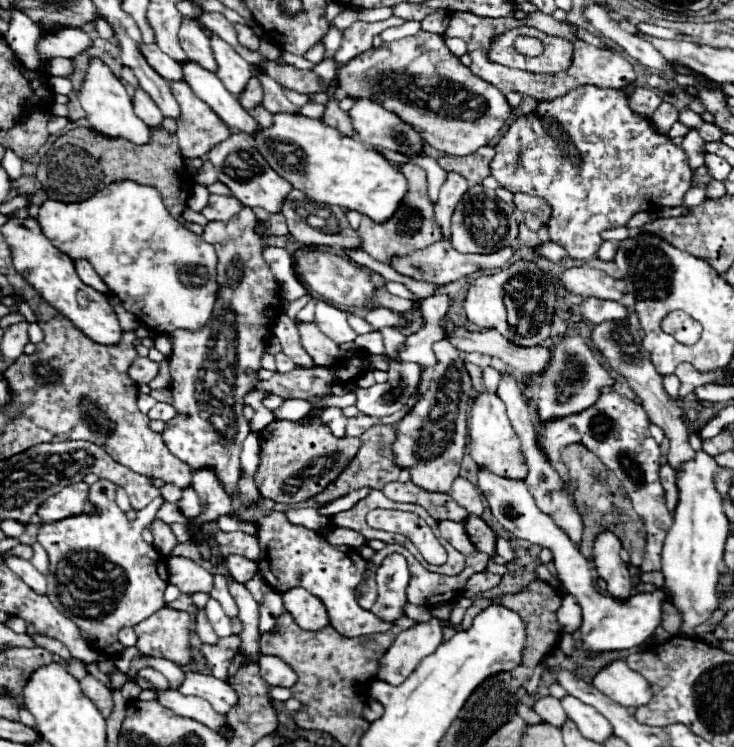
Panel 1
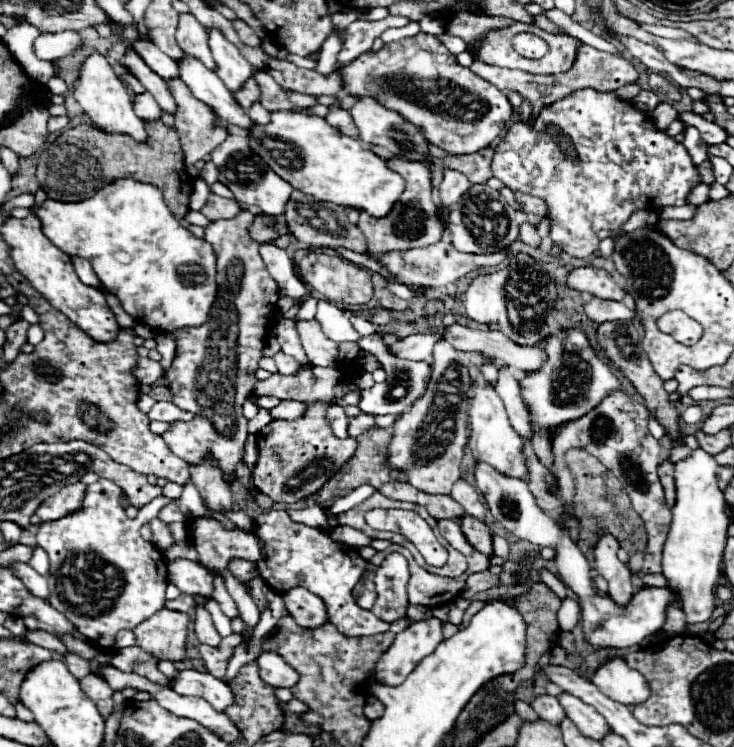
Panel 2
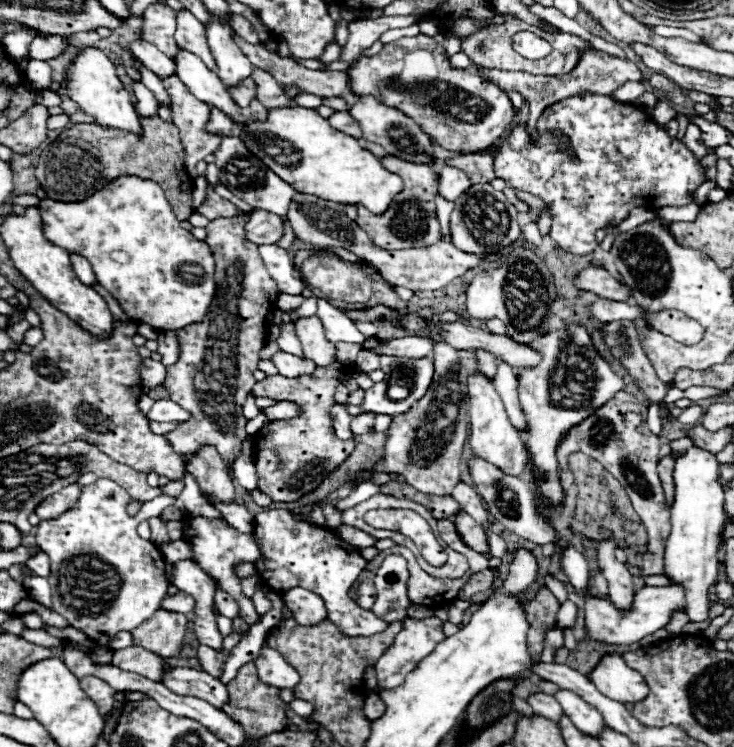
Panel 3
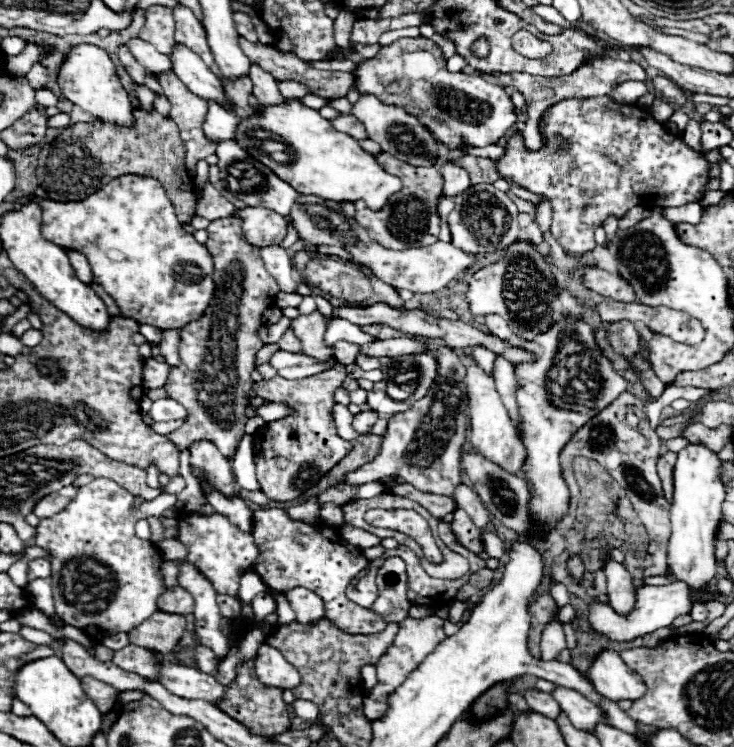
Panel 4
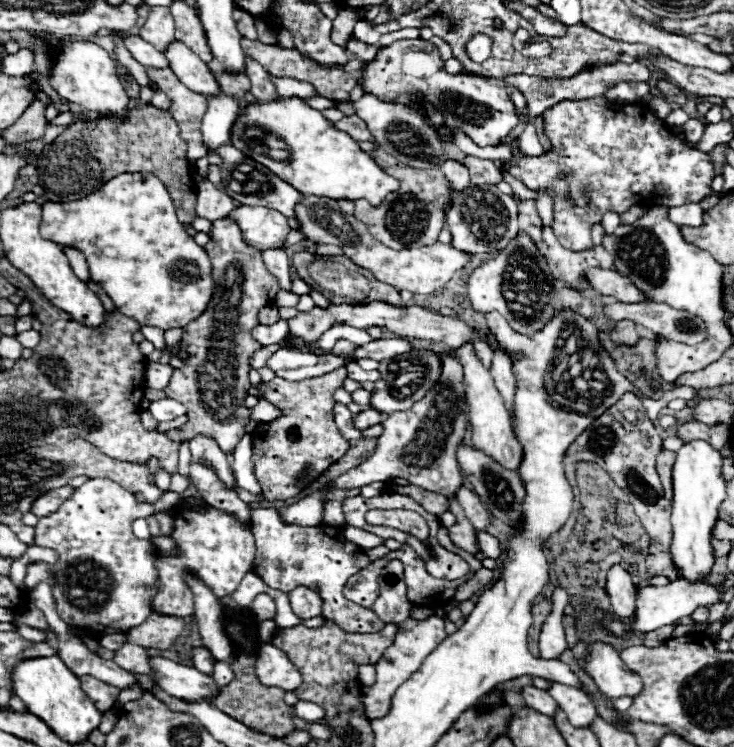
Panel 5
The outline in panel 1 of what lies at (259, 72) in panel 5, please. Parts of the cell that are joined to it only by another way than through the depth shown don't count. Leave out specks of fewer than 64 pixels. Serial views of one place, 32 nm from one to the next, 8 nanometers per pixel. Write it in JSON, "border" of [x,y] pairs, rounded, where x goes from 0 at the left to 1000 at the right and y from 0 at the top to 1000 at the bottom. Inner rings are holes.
{"border":[[[354,99],[351,102],[357,118],[360,118],[360,134],[357,142],[368,150],[368,153],[379,153],[379,150],[406,150],[406,145],[387,129],[381,112],[368,104],[365,99]]]}

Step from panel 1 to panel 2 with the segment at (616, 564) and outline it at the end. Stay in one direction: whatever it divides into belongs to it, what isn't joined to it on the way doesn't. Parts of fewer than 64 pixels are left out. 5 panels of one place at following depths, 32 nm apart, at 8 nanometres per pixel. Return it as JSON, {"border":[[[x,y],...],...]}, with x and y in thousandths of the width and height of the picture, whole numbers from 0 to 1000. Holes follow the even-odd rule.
{"border":[[[826,715],[809,731],[809,752],[812,752],[812,766],[828,779],[828,798],[839,809],[853,811],[864,798],[864,784],[856,758],[842,750],[842,736],[845,736],[842,723]]]}

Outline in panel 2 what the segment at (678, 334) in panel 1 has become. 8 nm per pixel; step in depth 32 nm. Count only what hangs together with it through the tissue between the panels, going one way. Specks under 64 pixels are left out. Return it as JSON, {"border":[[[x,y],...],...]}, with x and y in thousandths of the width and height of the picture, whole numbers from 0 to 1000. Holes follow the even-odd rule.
{"border":[[[916,415],[916,418],[907,418],[905,423],[899,423],[896,426],[896,439],[902,444],[918,450],[918,455],[924,455],[935,463],[948,461],[956,450],[956,436],[926,415]]]}

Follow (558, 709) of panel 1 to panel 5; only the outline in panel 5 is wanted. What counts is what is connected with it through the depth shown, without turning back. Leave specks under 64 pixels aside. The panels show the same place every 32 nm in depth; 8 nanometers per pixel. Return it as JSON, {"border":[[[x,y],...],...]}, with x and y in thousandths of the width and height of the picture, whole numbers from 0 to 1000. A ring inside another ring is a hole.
{"border":[[[717,918],[717,921],[711,924],[711,932],[714,932],[717,942],[719,942],[725,950],[730,950],[730,953],[736,953],[736,956],[744,956],[744,959],[749,959],[749,961],[752,961],[752,959],[757,956],[757,950],[760,950],[757,937],[755,937],[747,926],[733,924],[733,921],[728,921],[728,918]]]}

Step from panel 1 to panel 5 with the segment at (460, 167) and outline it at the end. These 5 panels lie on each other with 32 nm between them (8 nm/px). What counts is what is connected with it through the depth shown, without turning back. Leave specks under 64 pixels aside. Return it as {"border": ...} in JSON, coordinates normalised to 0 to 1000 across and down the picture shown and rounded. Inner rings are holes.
{"border":[[[635,209],[629,214],[629,220],[635,220],[643,246],[678,246],[684,241],[684,233],[678,230],[678,225],[670,214]]]}

